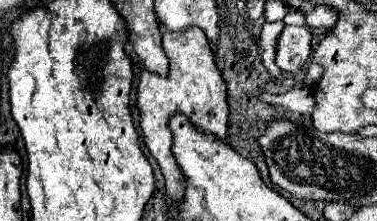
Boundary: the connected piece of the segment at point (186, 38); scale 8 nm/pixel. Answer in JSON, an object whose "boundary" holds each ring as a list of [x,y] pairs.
{"boundary":[[[159,22],[163,34],[163,50],[169,58],[169,74],[161,78],[155,72],[141,68],[139,86],[137,86],[137,110],[139,110],[139,128],[143,132],[145,146],[159,162],[161,172],[167,184],[167,200],[175,202],[181,198],[185,182],[175,158],[171,154],[171,134],[167,126],[167,118],[175,112],[185,112],[187,118],[205,132],[215,134],[217,138],[225,140],[227,134],[227,100],[225,100],[225,82],[221,82],[221,74],[217,74],[217,66],[213,62],[213,54],[209,48],[209,40],[205,32],[197,26],[185,28],[183,32],[167,30],[165,24]]]}

